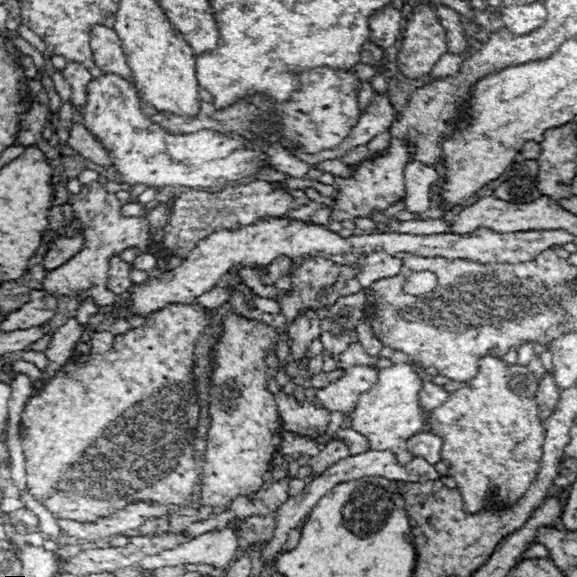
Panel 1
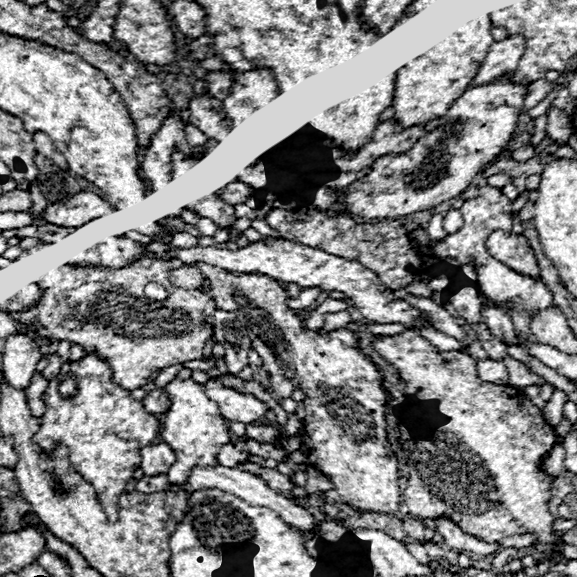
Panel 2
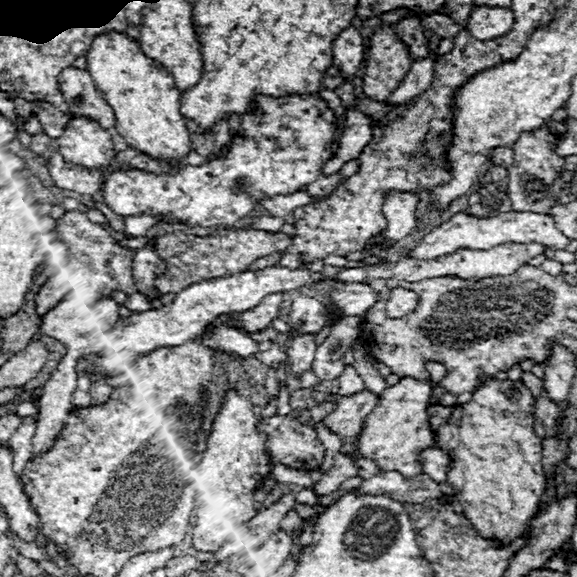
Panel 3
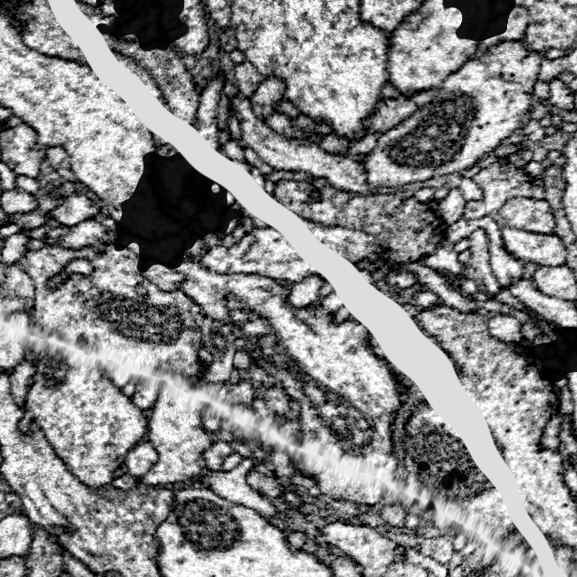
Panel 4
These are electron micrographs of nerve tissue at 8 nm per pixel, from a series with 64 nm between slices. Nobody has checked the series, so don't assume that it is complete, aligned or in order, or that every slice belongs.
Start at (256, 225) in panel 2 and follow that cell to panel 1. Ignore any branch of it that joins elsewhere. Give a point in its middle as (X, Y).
(303, 213)

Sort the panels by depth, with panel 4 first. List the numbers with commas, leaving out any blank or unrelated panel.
4, 2, 1, 3

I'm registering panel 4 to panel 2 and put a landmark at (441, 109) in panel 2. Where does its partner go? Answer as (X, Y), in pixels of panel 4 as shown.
(438, 86)

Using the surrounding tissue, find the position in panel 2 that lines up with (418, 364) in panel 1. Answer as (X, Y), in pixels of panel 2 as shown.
(161, 372)

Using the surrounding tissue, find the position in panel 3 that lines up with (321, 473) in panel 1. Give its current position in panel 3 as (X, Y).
(317, 499)

